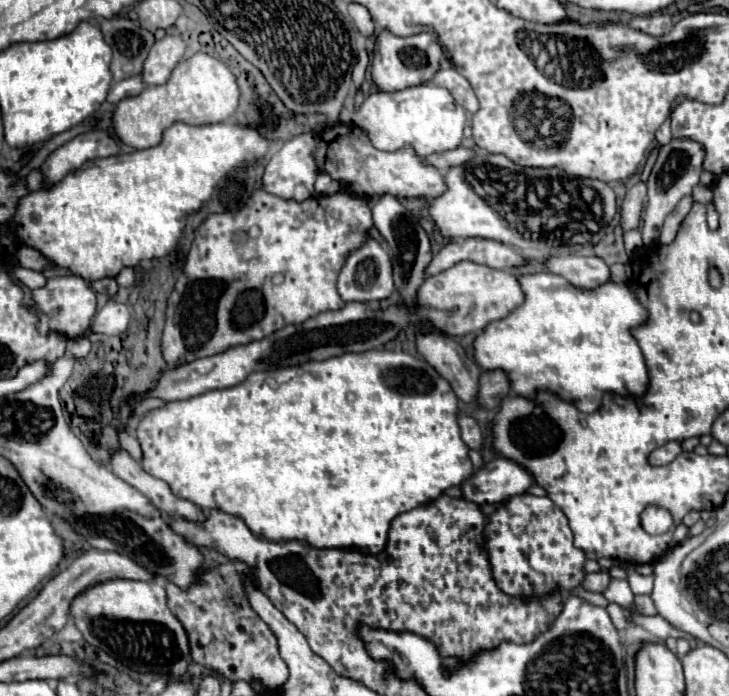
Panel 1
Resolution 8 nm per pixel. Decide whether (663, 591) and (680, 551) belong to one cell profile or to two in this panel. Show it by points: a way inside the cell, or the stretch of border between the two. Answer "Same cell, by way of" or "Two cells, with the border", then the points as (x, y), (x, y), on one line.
Same cell, by way of (664, 582)

